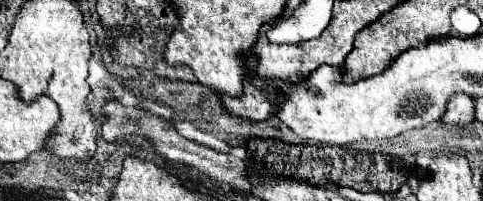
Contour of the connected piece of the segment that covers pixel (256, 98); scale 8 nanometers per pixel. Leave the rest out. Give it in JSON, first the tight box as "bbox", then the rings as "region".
{"bbox":[223,82,275,120],"region":[[[249,82],[243,84],[243,96],[241,98],[231,98],[223,96],[223,104],[227,110],[235,116],[249,118],[249,120],[265,120],[275,114],[275,106],[267,102],[267,98]]]}

